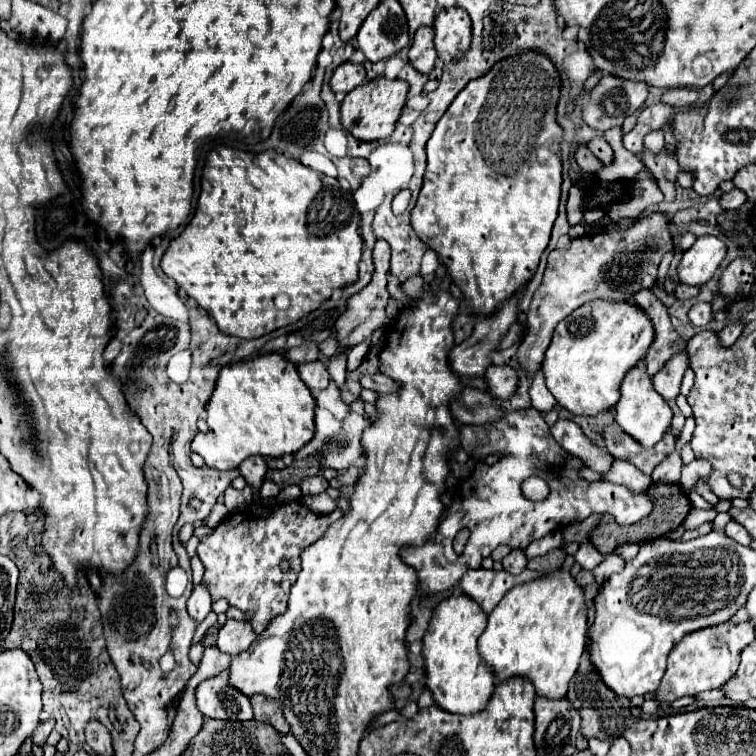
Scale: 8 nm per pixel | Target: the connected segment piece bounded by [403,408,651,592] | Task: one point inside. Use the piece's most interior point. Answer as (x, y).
(491, 504)

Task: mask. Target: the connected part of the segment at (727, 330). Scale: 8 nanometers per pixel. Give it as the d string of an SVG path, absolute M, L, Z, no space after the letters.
M727 324L721 332L719 332L719 340L723 342L723 346L731 346L739 336L741 336L743 328L731 328L731 324Z

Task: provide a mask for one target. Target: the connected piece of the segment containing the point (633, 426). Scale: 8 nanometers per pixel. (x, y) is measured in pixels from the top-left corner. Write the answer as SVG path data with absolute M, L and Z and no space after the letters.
M641 360L633 370L627 372L627 376L621 384L621 400L615 406L615 422L623 430L627 430L627 434L631 438L635 438L635 442L639 442L641 448L651 450L663 438L663 434L671 428L671 418L673 418L673 410L653 388L651 376L647 374L645 362Z

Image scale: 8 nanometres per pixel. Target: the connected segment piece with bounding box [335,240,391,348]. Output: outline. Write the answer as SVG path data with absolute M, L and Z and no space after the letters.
M377 240L375 248L373 248L373 264L375 264L375 272L371 282L357 294L353 294L347 300L347 310L337 318L335 328L337 328L337 340L341 342L343 348L351 348L363 340L367 340L375 330L383 328L389 324L389 318L385 316L385 304L389 300L389 292L387 292L387 272L389 272L389 258L391 258L391 250L387 246L387 242Z

